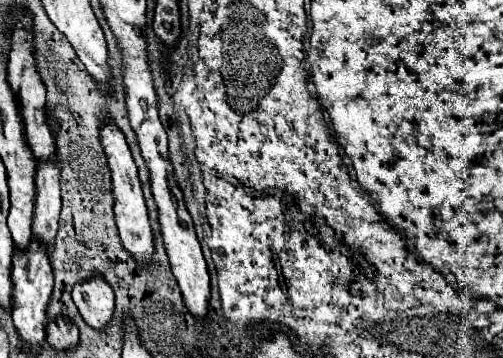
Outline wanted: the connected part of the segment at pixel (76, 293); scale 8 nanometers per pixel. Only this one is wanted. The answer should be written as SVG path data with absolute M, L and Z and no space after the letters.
M101 276L77 284L73 288L73 302L91 328L99 332L109 328L115 312L115 296L111 286Z

